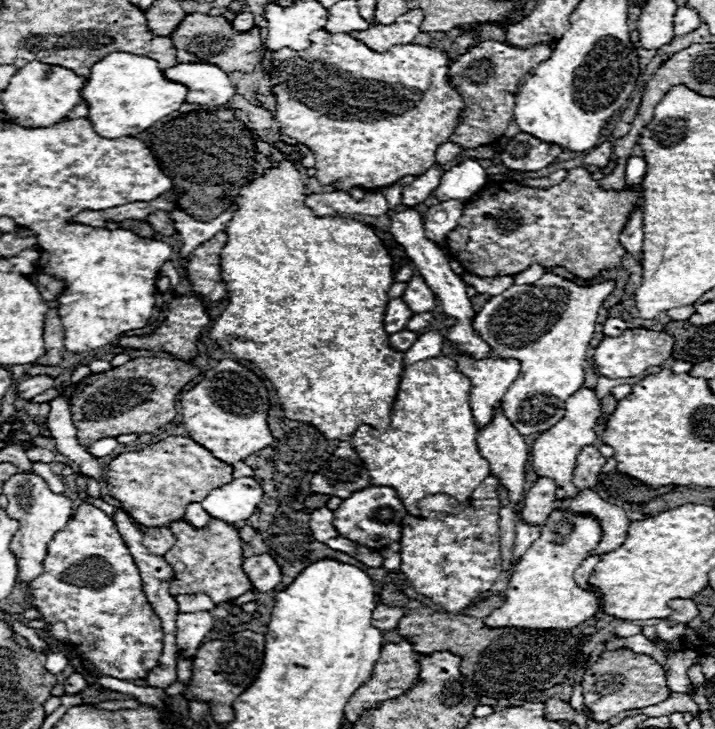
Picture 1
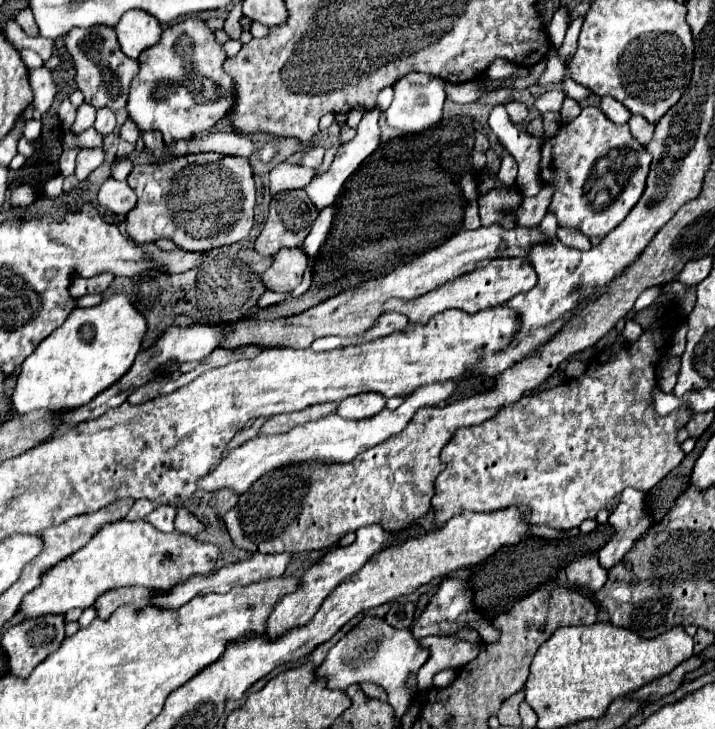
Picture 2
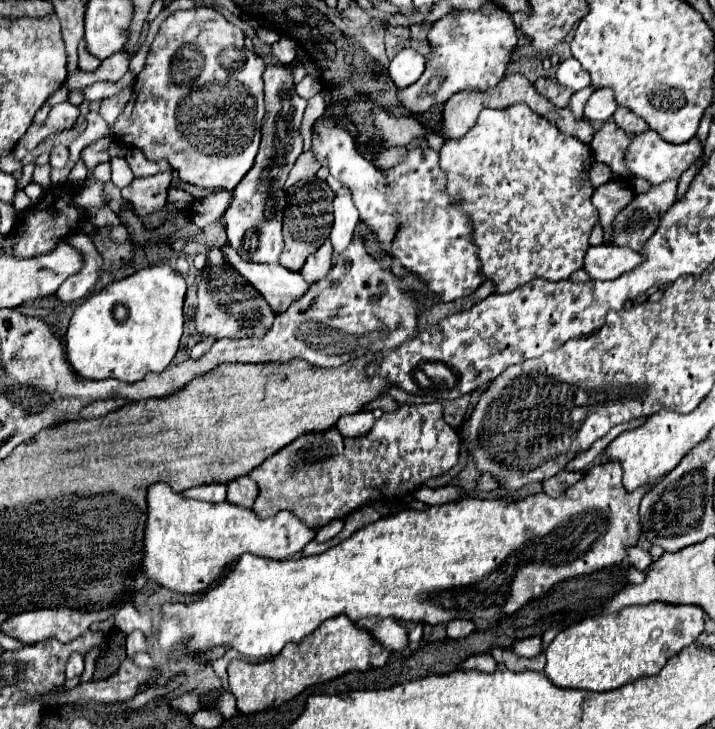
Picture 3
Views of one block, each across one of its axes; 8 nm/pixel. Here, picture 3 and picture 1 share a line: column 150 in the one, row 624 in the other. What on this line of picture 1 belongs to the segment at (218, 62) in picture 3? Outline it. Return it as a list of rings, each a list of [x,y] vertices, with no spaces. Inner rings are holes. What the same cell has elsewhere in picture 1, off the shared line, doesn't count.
[[[82,502],[66,528],[50,540],[42,564],[44,572],[28,584],[26,596],[46,624],[42,630],[54,640],[70,644],[100,676],[126,682],[146,678],[162,654],[162,626],[146,600],[140,572],[114,530],[112,518]]]

